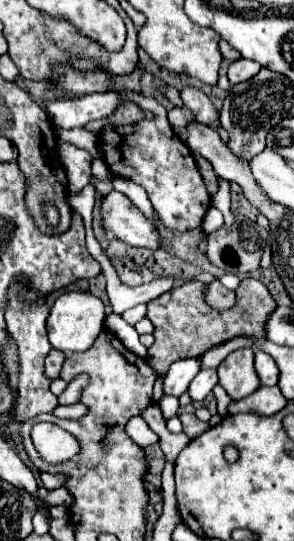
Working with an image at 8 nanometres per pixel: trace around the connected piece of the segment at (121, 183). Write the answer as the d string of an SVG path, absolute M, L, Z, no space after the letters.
M117 177L117 179L113 179L113 187L115 187L117 191L125 193L133 203L137 203L137 207L153 221L153 205L151 205L151 201L149 201L149 197L147 197L147 191L145 191L141 185L137 185L137 183L131 181L131 179Z

